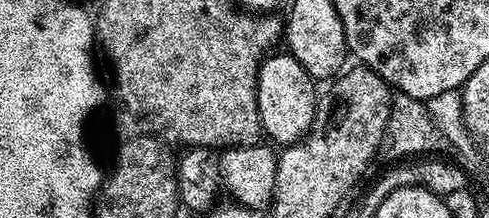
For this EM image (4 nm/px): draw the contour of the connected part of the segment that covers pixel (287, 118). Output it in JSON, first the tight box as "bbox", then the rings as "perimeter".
{"bbox":[256,52,317,144],"perimeter":[[[273,52],[265,58],[256,81],[256,99],[263,133],[267,137],[269,134],[273,143],[291,144],[301,141],[307,135],[316,115],[316,86],[317,83],[308,75],[306,68],[302,68],[302,64],[298,64],[292,54]]]}

